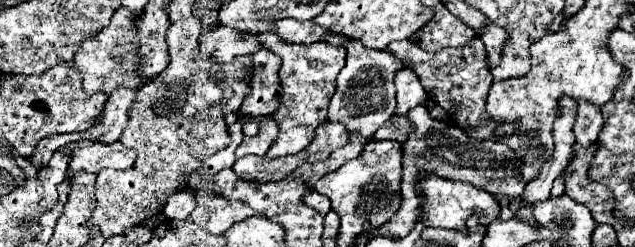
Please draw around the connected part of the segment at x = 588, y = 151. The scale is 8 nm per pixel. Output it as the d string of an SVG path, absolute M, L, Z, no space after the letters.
M595 146L579 150L571 164L565 168L565 194L575 198L577 202L583 202L591 210L595 222L615 226L615 222L611 222L611 190L587 178L587 162L591 162L591 154L595 154Z

